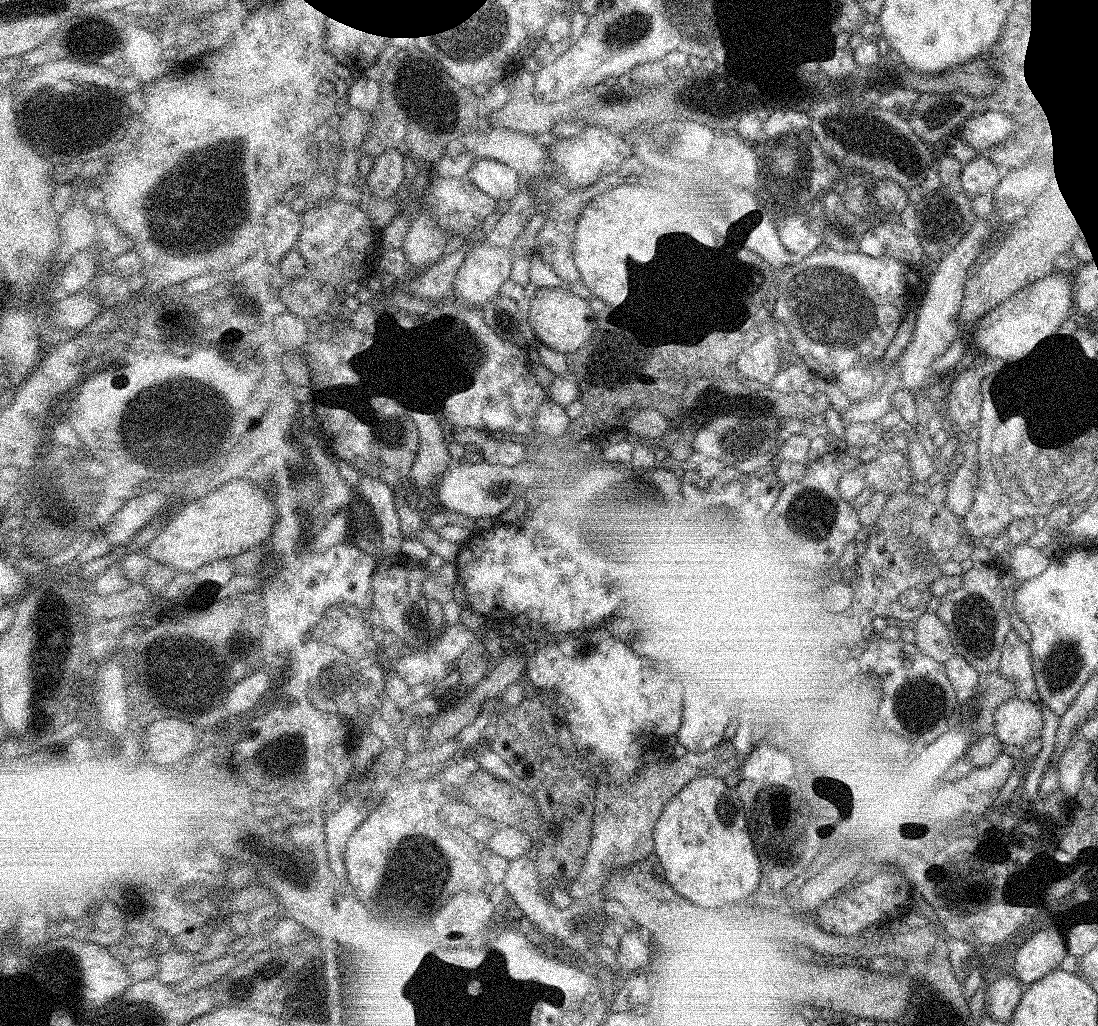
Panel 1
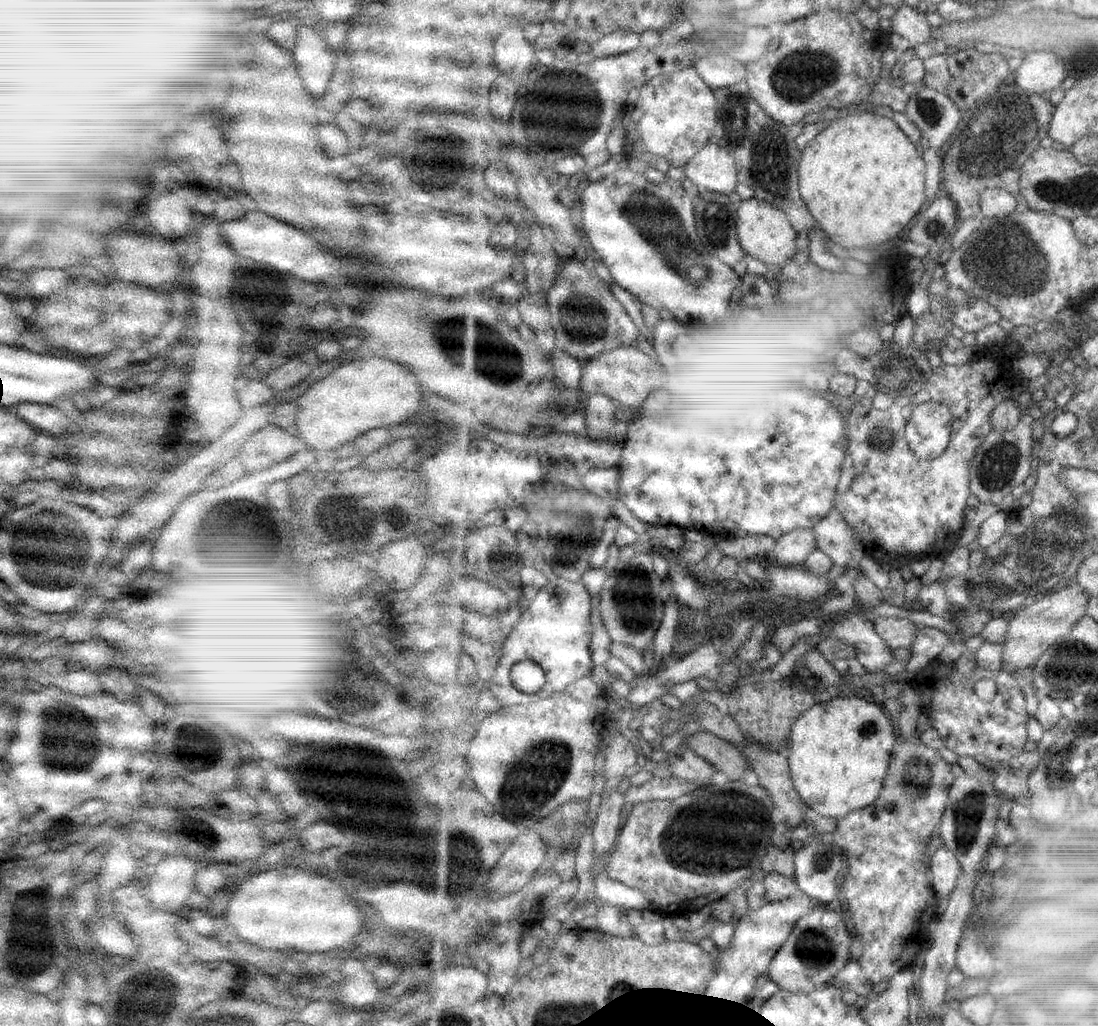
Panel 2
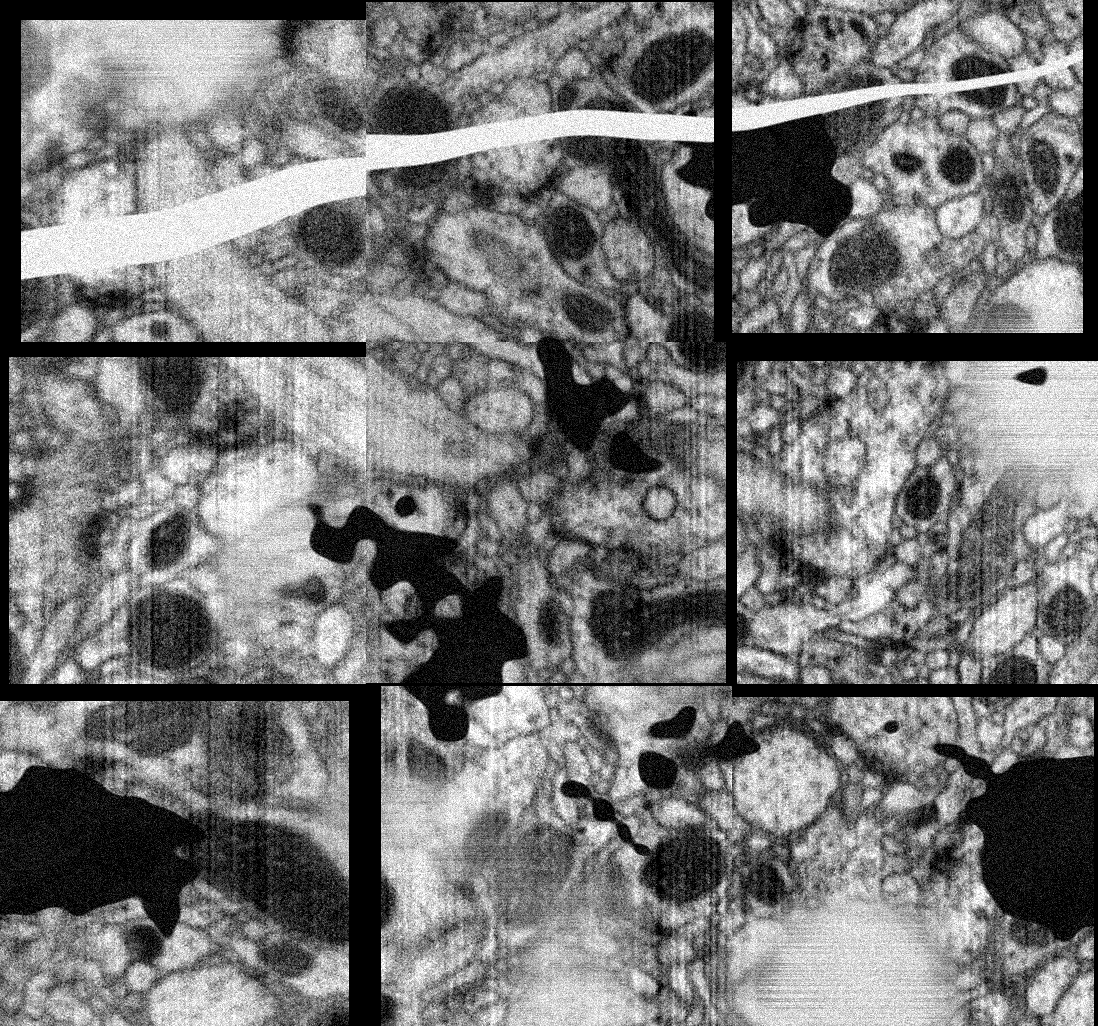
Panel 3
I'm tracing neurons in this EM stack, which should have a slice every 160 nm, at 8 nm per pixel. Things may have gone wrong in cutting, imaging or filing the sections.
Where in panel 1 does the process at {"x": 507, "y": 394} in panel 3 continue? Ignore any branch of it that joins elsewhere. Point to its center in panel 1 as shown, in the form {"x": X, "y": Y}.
{"x": 483, "y": 491}

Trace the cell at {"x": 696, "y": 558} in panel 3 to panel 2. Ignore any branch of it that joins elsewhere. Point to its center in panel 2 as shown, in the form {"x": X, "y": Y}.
{"x": 792, "y": 549}

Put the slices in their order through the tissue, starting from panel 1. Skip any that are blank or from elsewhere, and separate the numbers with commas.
1, 2, 3

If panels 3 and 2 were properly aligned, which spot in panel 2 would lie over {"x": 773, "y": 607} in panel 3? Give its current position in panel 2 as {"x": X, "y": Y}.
{"x": 845, "y": 563}

